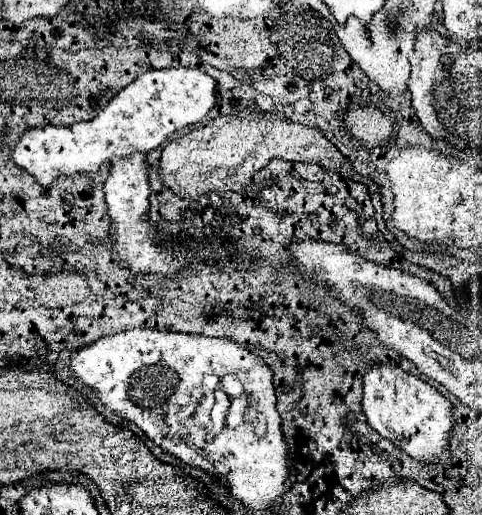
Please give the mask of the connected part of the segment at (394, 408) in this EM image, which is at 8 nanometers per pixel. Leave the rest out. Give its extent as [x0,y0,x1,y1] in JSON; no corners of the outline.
[362,363,456,465]

